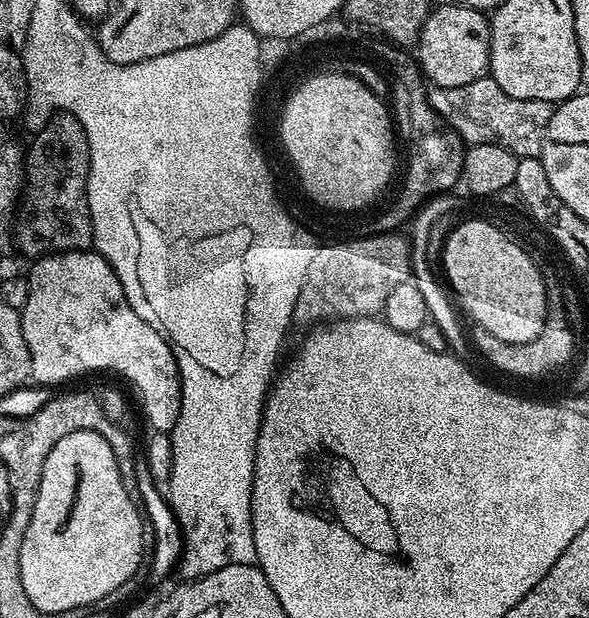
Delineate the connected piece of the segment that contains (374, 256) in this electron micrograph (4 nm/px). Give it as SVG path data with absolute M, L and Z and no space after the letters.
M376 233L351 239L348 243L335 243L332 247L320 246L309 265L305 285L301 285L301 297L297 297L294 322L298 326L300 323L301 326L310 328L320 321L380 316L386 310L393 290L410 282L412 276L410 242L399 235L401 234Z

